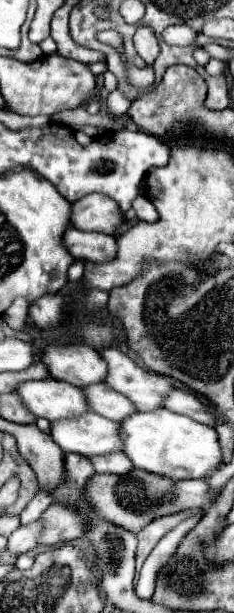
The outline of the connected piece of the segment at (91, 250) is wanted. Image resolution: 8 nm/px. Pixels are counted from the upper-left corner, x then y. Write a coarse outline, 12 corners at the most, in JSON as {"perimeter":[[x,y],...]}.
{"perimeter":[[70,227],[64,245],[76,259],[116,257],[116,239]]}

